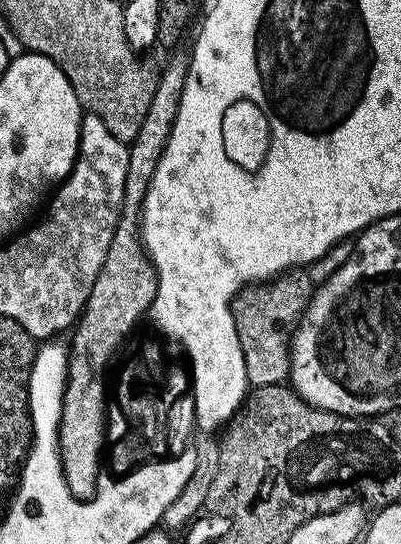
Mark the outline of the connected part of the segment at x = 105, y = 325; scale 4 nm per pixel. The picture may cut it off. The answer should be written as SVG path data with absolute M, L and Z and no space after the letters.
M173 54L169 63L160 69L155 97L151 108L139 128L139 136L129 146L127 160L127 184L123 192L121 219L115 228L107 260L95 284L91 296L87 296L85 309L72 327L73 343L68 343L69 371L63 392L61 409L61 463L67 480L67 488L81 502L90 502L98 497L97 476L103 470L103 451L107 446L107 413L105 414L105 373L113 353L125 342L125 337L137 326L141 317L148 315L157 295L157 269L141 243L141 206L145 202L151 178L165 151L167 140L179 112L179 100L189 73L190 55Z

